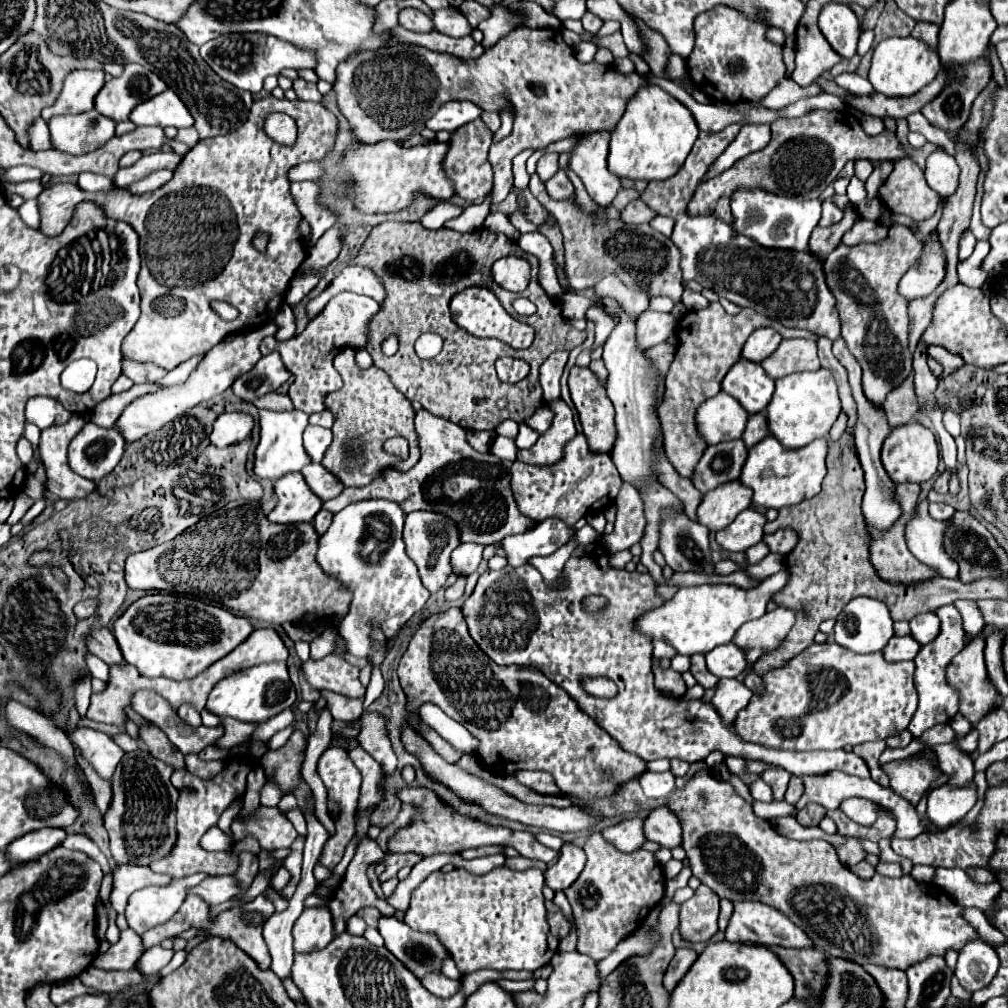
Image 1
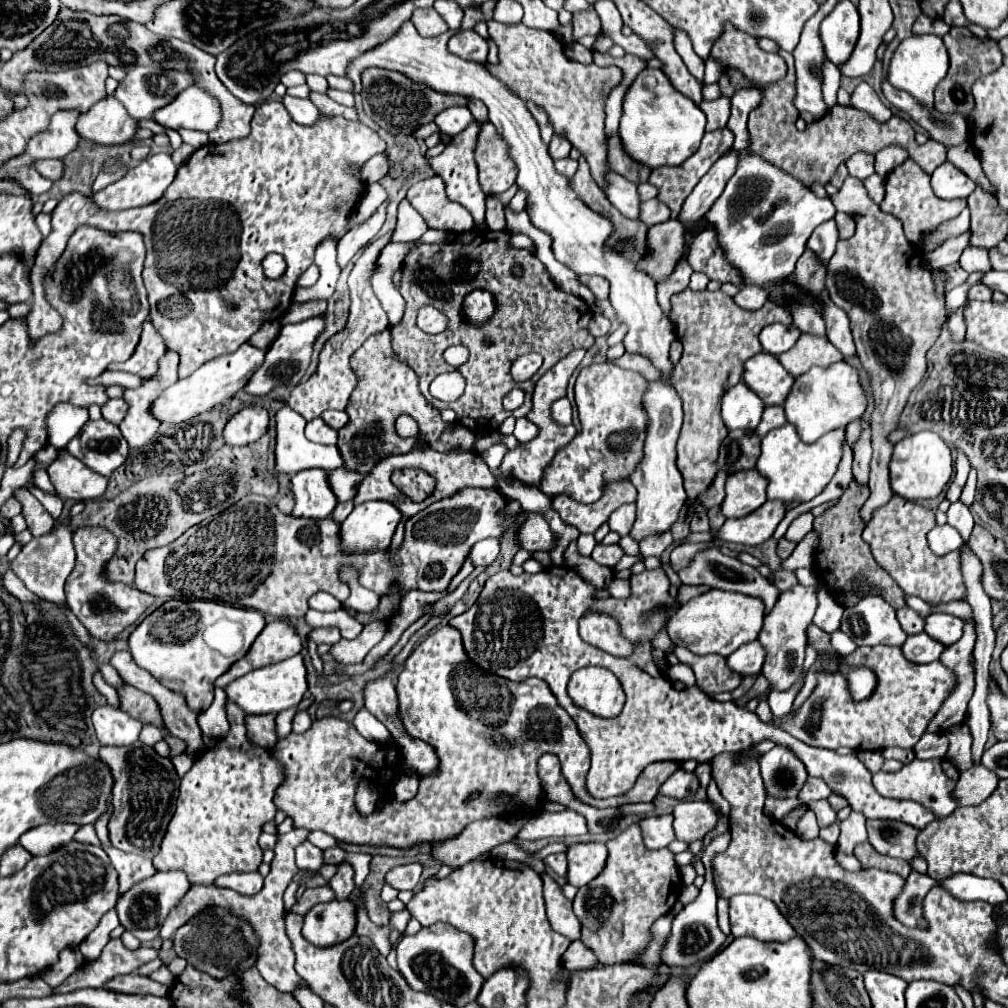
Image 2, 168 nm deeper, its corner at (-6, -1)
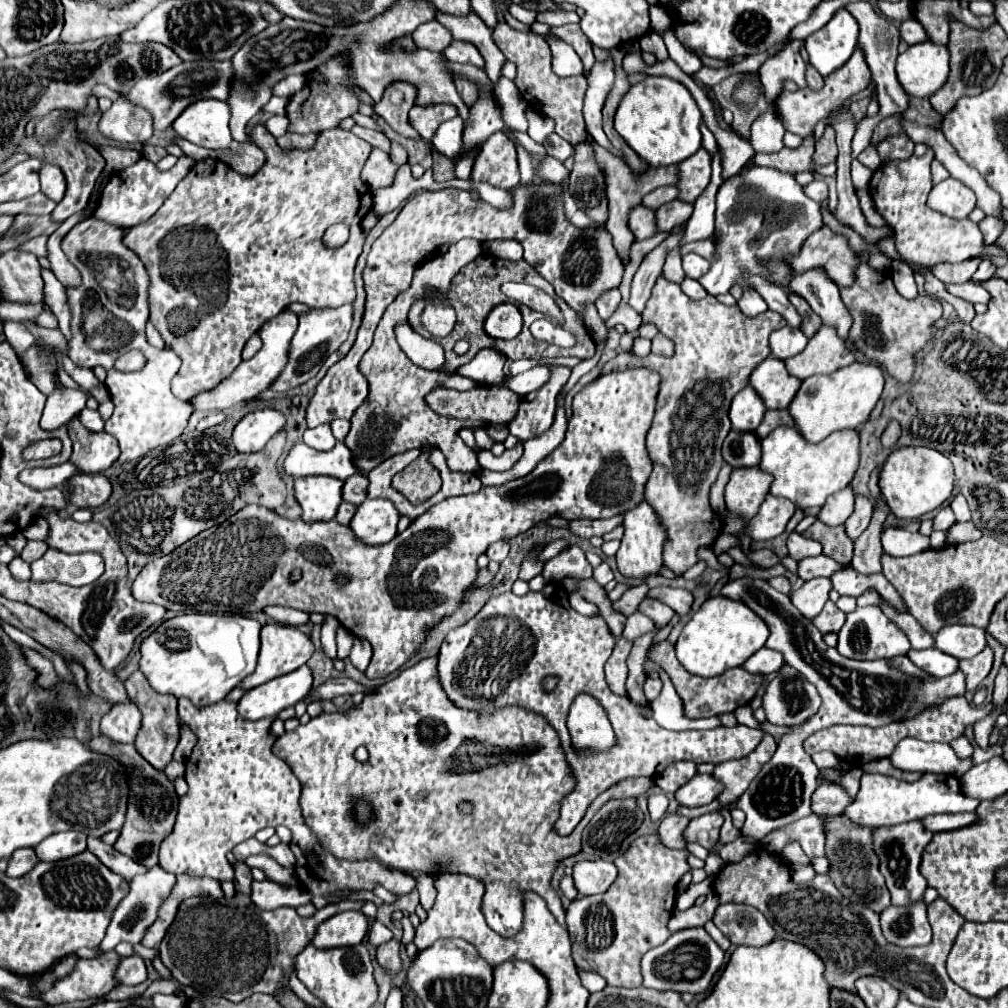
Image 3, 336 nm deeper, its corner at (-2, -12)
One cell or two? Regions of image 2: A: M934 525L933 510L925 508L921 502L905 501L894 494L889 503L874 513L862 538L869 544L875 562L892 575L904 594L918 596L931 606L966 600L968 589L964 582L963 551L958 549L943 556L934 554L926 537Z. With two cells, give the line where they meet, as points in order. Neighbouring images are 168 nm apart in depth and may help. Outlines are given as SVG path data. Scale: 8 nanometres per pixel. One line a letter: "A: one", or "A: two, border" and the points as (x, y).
A: one

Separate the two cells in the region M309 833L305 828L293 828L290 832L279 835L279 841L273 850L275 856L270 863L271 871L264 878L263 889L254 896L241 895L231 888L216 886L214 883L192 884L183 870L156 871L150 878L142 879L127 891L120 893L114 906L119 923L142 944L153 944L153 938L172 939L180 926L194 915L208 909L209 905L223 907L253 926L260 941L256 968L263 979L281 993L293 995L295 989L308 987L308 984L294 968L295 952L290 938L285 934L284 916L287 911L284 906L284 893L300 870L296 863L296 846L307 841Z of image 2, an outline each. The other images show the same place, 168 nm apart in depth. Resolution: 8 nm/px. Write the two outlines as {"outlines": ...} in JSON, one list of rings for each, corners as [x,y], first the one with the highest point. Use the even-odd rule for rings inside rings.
{"outlines":[[[[293,828],[290,832],[282,834],[282,836],[279,835],[279,841],[277,841],[277,845],[273,850],[275,856],[270,863],[271,871],[264,878],[263,889],[254,896],[241,895],[231,888],[216,886],[214,883],[208,885],[191,883],[189,890],[186,891],[185,895],[181,897],[178,904],[169,911],[167,918],[165,918],[160,934],[158,934],[159,940],[172,939],[174,932],[187,923],[188,919],[208,909],[209,905],[218,905],[218,907],[223,907],[230,913],[242,917],[253,926],[252,928],[254,928],[260,941],[256,968],[266,982],[275,986],[281,993],[291,995],[299,987],[308,987],[308,984],[301,979],[301,975],[297,974],[294,968],[295,952],[290,938],[285,934],[284,916],[287,911],[284,906],[284,893],[300,870],[296,863],[296,846],[307,841],[309,833],[310,831],[305,828]]],[[[183,870],[156,871],[150,878],[142,879],[120,893],[114,906],[120,925],[136,936],[142,944],[153,944],[154,941],[151,940],[157,940],[169,911],[178,904],[190,887],[191,883]]]]}

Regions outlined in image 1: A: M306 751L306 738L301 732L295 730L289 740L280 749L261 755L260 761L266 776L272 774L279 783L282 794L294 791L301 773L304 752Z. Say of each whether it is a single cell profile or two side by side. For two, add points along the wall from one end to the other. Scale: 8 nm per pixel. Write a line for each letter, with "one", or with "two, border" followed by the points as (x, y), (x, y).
A: one

